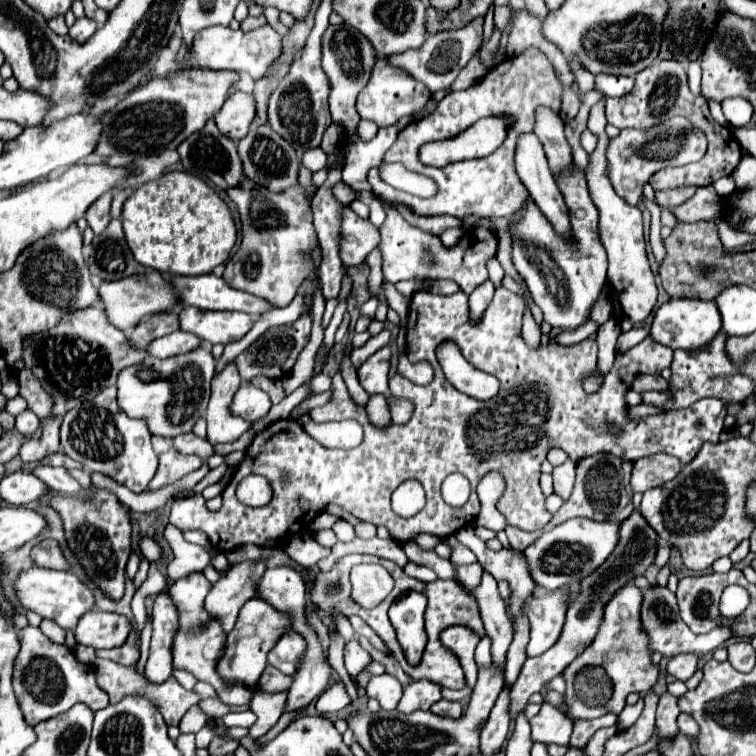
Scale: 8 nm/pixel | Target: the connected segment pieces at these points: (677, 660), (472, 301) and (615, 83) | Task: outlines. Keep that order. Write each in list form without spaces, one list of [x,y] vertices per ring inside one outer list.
[[[681,653],[667,661],[667,673],[677,677],[679,681],[687,681],[697,669],[699,657],[695,653]]]
[[[487,279],[483,285],[479,285],[469,295],[469,317],[471,317],[471,321],[479,321],[479,317],[483,317],[483,311],[491,303],[493,293],[495,293],[495,285],[491,283],[491,279]]]
[[[597,75],[595,87],[609,97],[623,97],[627,95],[635,85],[635,77],[611,77],[611,75]]]

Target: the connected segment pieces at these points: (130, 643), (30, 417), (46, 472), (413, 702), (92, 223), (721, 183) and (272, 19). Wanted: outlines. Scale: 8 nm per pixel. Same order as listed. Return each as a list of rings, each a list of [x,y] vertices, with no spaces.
[[[131,621],[131,633],[129,633],[129,639],[121,645],[121,647],[115,647],[115,649],[109,649],[109,651],[97,651],[97,657],[103,657],[103,659],[111,659],[119,665],[135,665],[139,661],[139,647],[137,647],[137,637],[135,637],[135,621]]]
[[[25,409],[23,413],[19,413],[19,415],[15,417],[15,427],[17,427],[23,435],[31,435],[31,433],[35,433],[35,429],[39,427],[39,419],[37,419],[37,415],[35,415],[31,409]]]
[[[37,465],[35,469],[31,469],[29,473],[33,473],[35,477],[39,477],[45,485],[49,485],[53,491],[63,493],[63,495],[71,495],[71,493],[81,493],[79,483],[67,473],[67,469],[63,467],[51,467],[51,465]]]
[[[413,681],[403,691],[403,699],[399,703],[399,711],[413,713],[417,709],[427,711],[433,703],[441,699],[441,685],[435,685],[431,681]]]
[[[107,191],[103,197],[99,197],[99,201],[95,201],[87,213],[85,213],[85,219],[89,223],[89,227],[95,231],[95,233],[101,233],[107,225],[109,225],[109,207],[111,207],[111,197],[113,197],[113,191]]]
[[[729,175],[729,177],[717,179],[717,181],[715,181],[715,191],[717,191],[717,195],[721,195],[721,197],[731,195],[731,193],[735,191],[735,181],[733,181],[733,177]]]
[[[265,7],[263,11],[263,15],[265,15],[267,21],[270,25],[282,36],[284,37],[288,32],[289,28],[286,26],[282,26],[279,22],[279,10],[274,7]]]

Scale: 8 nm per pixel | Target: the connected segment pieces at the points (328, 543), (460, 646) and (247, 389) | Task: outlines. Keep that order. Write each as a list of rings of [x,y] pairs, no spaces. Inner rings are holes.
[[[321,529],[321,531],[315,531],[315,539],[319,545],[323,547],[333,547],[337,543],[337,537],[331,529]]]
[[[457,625],[445,629],[441,641],[445,647],[449,647],[459,657],[467,683],[469,683],[469,687],[473,687],[477,681],[477,665],[475,665],[473,653],[475,653],[477,643],[481,641],[481,635],[477,635],[469,627]]]
[[[245,383],[237,389],[229,409],[237,417],[251,417],[251,421],[255,421],[255,419],[261,419],[267,415],[267,411],[271,409],[271,401],[269,401],[267,393],[263,393],[261,389],[257,389],[251,383]]]

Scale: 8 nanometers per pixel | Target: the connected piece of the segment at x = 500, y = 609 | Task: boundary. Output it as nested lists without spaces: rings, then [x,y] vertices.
[[[483,571],[483,581],[481,581],[479,589],[475,589],[473,595],[479,601],[481,617],[485,623],[485,635],[491,639],[493,663],[497,667],[505,669],[507,649],[513,641],[513,629],[511,629],[511,621],[505,613],[505,601],[499,595],[495,577],[491,577],[491,573]]]

